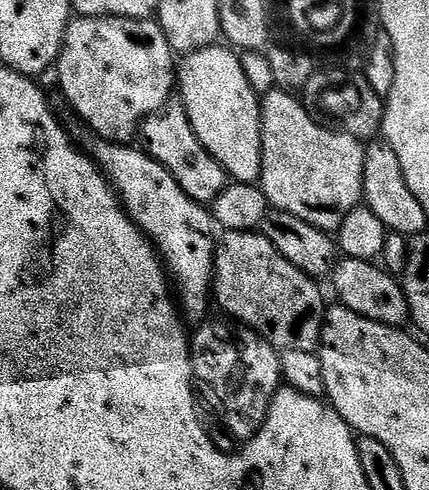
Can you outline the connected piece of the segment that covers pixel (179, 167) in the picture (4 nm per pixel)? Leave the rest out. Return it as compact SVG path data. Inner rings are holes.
M179 99L169 100L168 104L140 123L138 145L159 165L166 167L166 171L174 175L182 191L186 191L190 199L194 199L202 206L211 203L230 183L226 170L212 158L210 151L206 151L206 147L198 139L188 113L184 109L184 102Z

